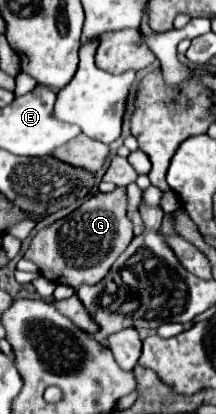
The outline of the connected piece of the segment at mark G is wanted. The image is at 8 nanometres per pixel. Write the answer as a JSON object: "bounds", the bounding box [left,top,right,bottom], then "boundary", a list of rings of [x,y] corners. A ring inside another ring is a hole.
{"bounds":[24,187,134,289],"boundary":[[[116,187],[112,193],[94,195],[68,217],[40,229],[24,257],[34,261],[40,267],[40,273],[52,283],[64,283],[72,289],[78,289],[84,283],[96,285],[134,237],[132,221],[126,217],[126,205],[128,195],[124,187]]]}

